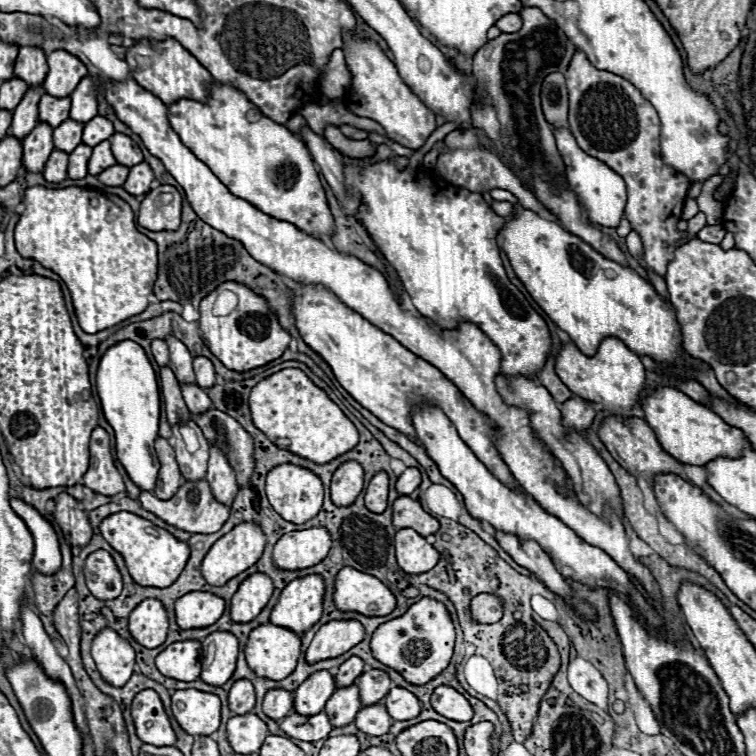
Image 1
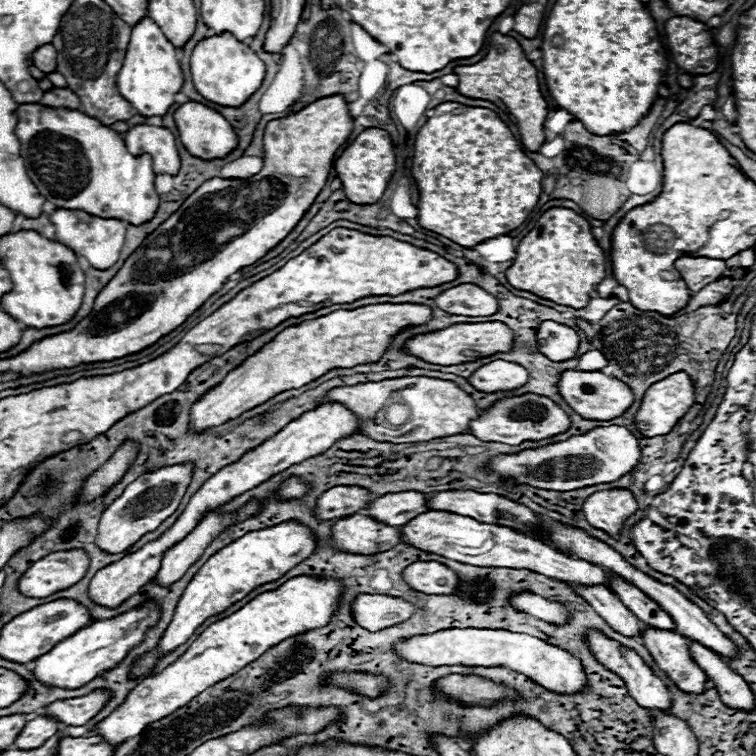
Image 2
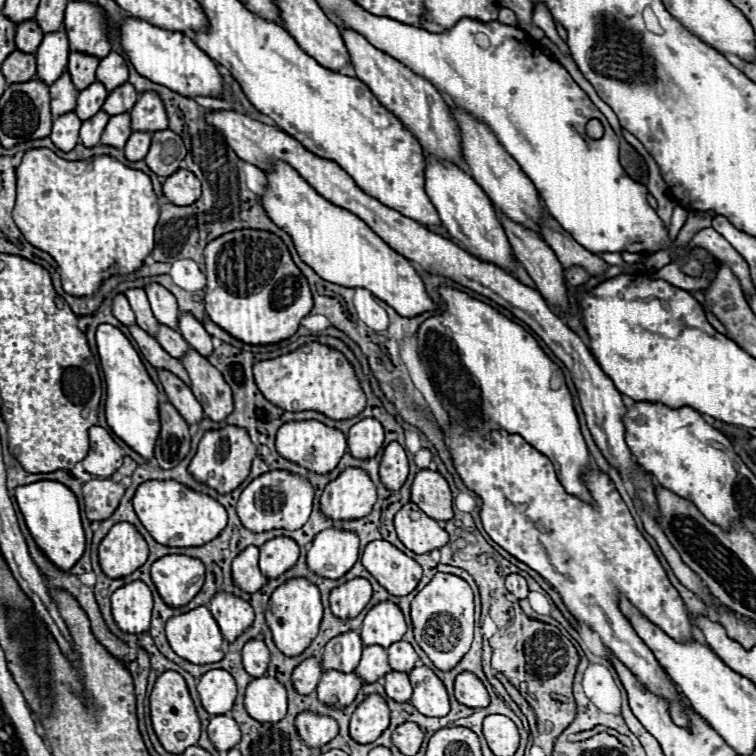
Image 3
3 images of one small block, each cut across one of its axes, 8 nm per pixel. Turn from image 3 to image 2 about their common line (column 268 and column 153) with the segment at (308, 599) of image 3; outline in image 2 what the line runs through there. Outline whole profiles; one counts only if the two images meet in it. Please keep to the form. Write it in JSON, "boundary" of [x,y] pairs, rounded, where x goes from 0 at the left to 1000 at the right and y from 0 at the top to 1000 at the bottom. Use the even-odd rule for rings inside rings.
{"boundary":[[[196,794],[188,802],[180,802],[164,812],[124,823],[77,849],[63,865],[48,870],[45,894],[58,905],[79,905],[79,910],[106,910],[106,905],[116,905],[135,889],[148,886],[153,878],[159,878],[161,870],[193,844],[193,833],[209,820],[212,807],[201,794]]]}

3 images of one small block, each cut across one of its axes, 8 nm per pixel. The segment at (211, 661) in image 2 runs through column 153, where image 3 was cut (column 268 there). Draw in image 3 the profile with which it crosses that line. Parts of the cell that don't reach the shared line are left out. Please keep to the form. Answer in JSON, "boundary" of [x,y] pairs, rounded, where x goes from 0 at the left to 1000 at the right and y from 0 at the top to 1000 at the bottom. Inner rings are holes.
{"boundary":[[[357,894],[336,897],[325,910],[323,937],[328,947],[341,955],[365,955],[378,947],[378,913],[376,907]]]}

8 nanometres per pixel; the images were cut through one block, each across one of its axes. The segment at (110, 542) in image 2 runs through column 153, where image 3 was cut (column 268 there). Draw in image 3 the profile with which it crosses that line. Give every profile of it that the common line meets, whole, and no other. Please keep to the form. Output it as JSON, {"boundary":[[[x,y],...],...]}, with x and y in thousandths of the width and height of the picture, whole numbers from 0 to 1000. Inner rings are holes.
{"boundary":[[[360,622],[352,624],[349,630],[341,630],[328,640],[328,646],[323,646],[312,667],[312,677],[323,698],[328,698],[331,704],[352,704],[362,698],[394,701],[413,677],[413,661],[415,661],[415,648],[402,632],[389,630],[378,622]]]}

